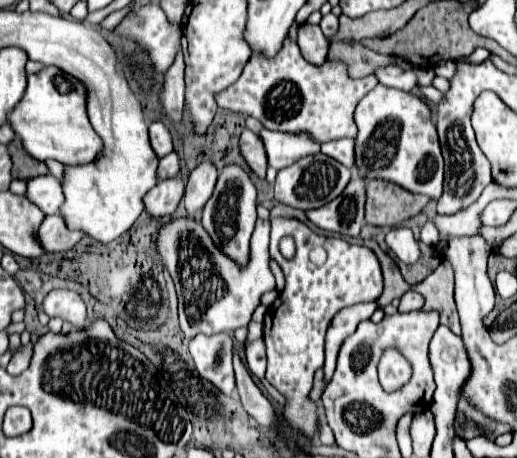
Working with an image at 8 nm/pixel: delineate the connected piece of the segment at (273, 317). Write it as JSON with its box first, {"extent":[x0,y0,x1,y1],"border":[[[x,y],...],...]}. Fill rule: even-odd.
{"extent":[263,218,383,438],"border":[[[271,218],[269,253],[285,274],[285,288],[279,298],[268,307],[264,318],[263,340],[267,346],[267,382],[285,396],[283,420],[305,438],[315,438],[321,424],[321,404],[309,398],[313,388],[313,374],[323,366],[325,332],[331,318],[347,306],[359,302],[375,302],[383,292],[383,276],[377,256],[357,244],[347,244],[341,238],[325,238],[311,232],[299,220]],[[283,236],[293,236],[295,256],[287,260],[279,252]]]}

